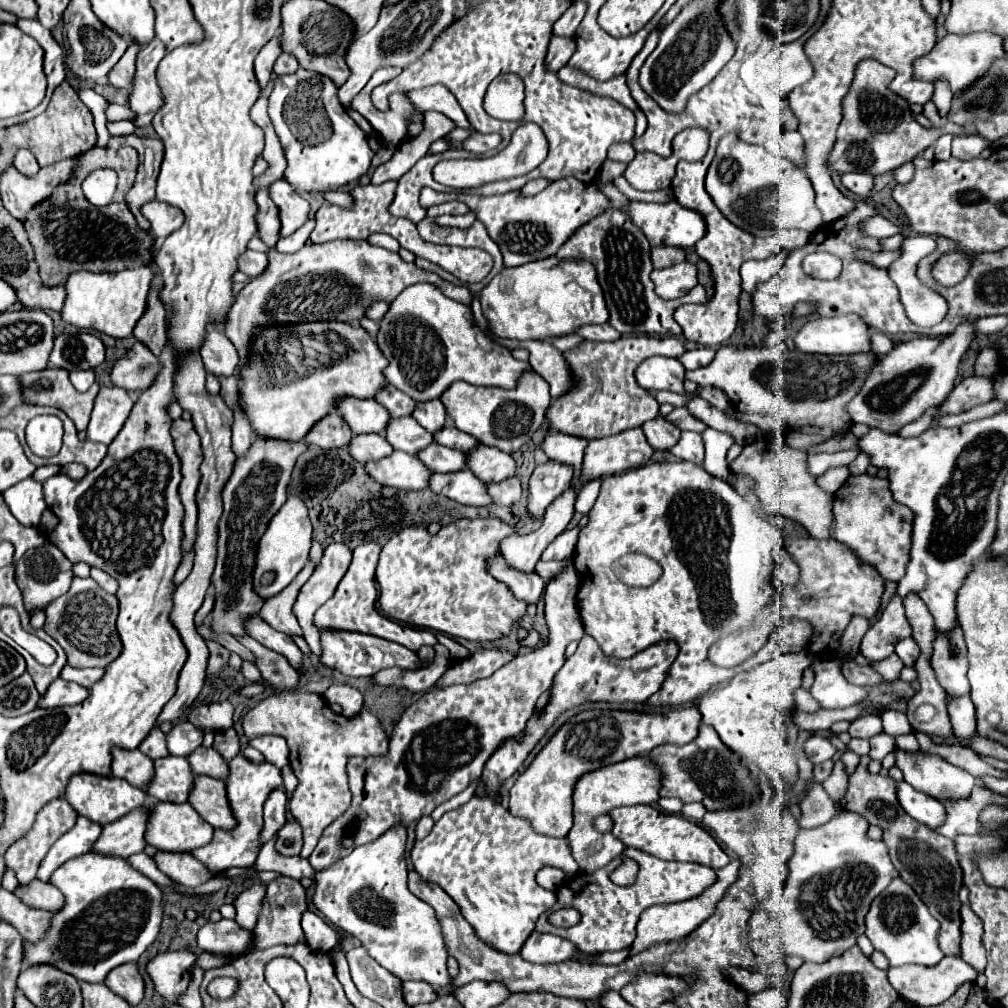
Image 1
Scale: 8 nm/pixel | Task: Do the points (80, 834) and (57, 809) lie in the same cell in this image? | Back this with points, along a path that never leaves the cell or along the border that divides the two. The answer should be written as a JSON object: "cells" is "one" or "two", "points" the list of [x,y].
{"cells":"two","points":[[37,877],[40,864],[50,851],[50,848],[68,830],[71,830],[76,825],[79,817]]}

